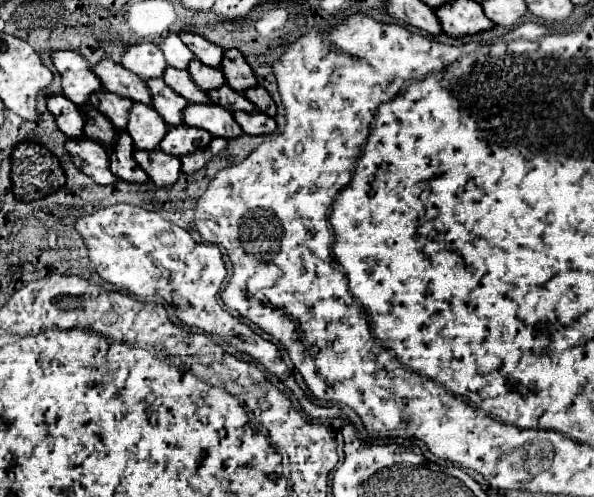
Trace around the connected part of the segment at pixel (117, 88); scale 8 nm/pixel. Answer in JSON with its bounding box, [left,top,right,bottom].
[92,60,150,104]

